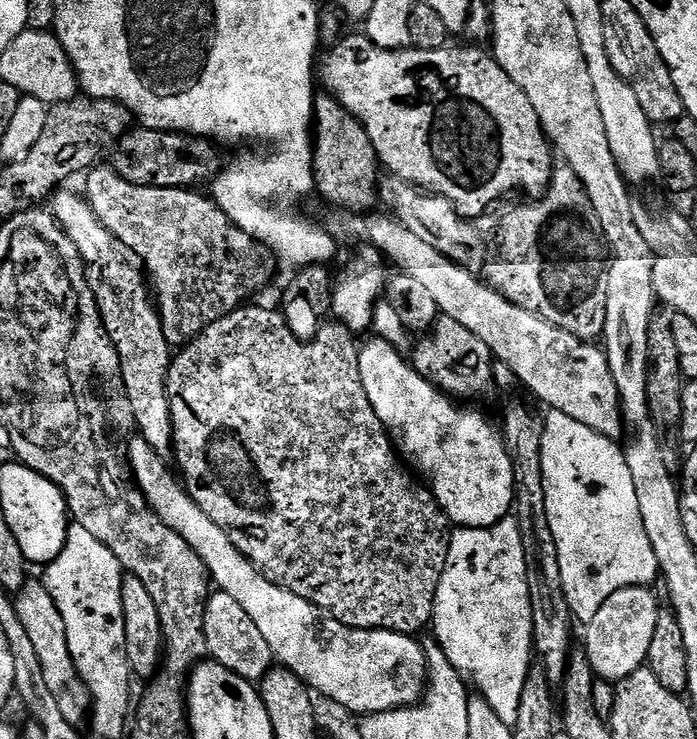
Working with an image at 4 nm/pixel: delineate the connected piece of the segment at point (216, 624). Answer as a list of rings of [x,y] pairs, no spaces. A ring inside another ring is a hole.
[[[216,590],[209,595],[204,629],[208,656],[216,663],[226,666],[226,670],[234,670],[234,674],[242,678],[259,682],[268,669],[273,667],[274,657],[270,646],[266,646],[266,638],[262,638],[262,633],[258,631],[258,626],[254,626],[250,614],[246,614],[246,610],[242,610],[242,606],[238,606],[230,594]]]

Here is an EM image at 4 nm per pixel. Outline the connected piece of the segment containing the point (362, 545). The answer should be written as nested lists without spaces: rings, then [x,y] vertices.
[[[241,306],[214,321],[195,340],[181,347],[168,365],[174,457],[180,463],[178,472],[189,496],[218,526],[227,528],[232,534],[245,532],[248,535],[248,541],[242,544],[243,554],[263,572],[267,580],[323,608],[338,618],[338,622],[351,628],[384,628],[388,632],[405,634],[416,634],[419,628],[427,629],[432,622],[438,582],[448,557],[450,521],[431,491],[402,463],[388,433],[384,431],[384,423],[378,414],[374,414],[374,406],[370,406],[370,398],[366,398],[366,386],[362,386],[357,337],[343,324],[332,322],[329,328],[328,325],[321,327],[314,340],[300,340],[290,330],[283,311],[248,307]]]

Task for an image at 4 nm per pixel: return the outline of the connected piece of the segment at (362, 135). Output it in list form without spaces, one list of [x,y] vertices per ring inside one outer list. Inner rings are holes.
[[[331,95],[324,96],[315,101],[314,104],[314,151],[312,154],[312,171],[316,173],[317,193],[321,192],[332,204],[340,208],[356,208],[352,210],[368,210],[376,200],[376,188],[378,192],[378,180],[376,184],[376,168],[378,161],[376,151],[356,117],[351,116],[340,101]]]

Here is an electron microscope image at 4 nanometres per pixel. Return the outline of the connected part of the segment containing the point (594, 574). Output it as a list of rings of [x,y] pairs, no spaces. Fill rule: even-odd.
[[[549,411],[542,423],[542,486],[548,525],[554,534],[554,546],[560,551],[562,586],[566,602],[577,621],[587,622],[602,610],[602,602],[623,588],[652,586],[657,583],[660,563],[654,554],[654,546],[646,534],[642,514],[638,510],[638,494],[634,494],[634,478],[630,478],[630,466],[626,466],[621,445],[617,441],[574,422],[561,412]]]

